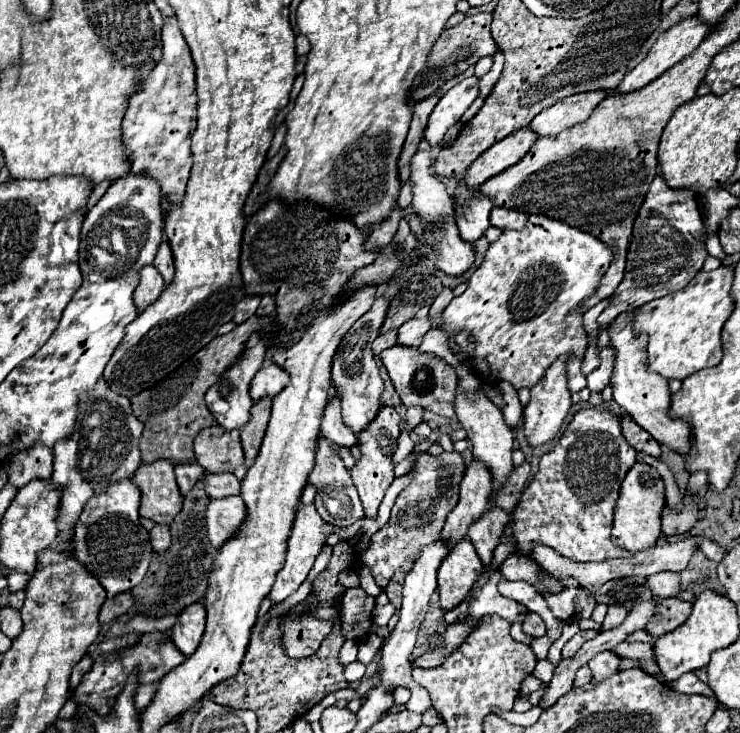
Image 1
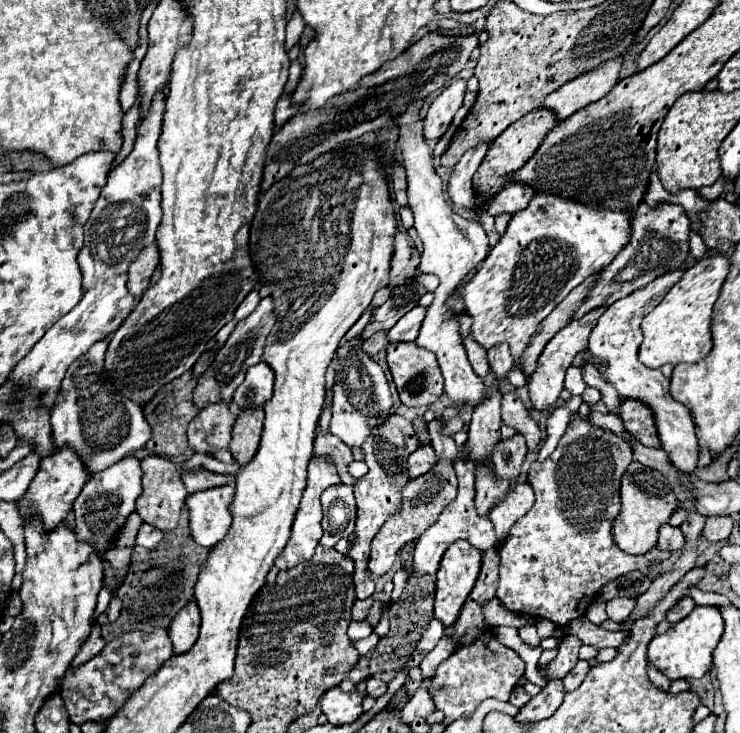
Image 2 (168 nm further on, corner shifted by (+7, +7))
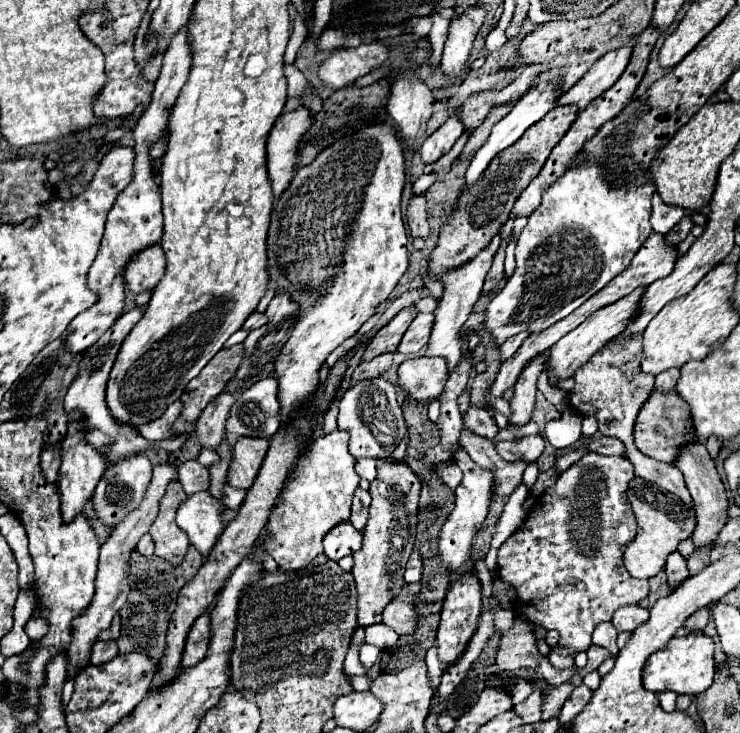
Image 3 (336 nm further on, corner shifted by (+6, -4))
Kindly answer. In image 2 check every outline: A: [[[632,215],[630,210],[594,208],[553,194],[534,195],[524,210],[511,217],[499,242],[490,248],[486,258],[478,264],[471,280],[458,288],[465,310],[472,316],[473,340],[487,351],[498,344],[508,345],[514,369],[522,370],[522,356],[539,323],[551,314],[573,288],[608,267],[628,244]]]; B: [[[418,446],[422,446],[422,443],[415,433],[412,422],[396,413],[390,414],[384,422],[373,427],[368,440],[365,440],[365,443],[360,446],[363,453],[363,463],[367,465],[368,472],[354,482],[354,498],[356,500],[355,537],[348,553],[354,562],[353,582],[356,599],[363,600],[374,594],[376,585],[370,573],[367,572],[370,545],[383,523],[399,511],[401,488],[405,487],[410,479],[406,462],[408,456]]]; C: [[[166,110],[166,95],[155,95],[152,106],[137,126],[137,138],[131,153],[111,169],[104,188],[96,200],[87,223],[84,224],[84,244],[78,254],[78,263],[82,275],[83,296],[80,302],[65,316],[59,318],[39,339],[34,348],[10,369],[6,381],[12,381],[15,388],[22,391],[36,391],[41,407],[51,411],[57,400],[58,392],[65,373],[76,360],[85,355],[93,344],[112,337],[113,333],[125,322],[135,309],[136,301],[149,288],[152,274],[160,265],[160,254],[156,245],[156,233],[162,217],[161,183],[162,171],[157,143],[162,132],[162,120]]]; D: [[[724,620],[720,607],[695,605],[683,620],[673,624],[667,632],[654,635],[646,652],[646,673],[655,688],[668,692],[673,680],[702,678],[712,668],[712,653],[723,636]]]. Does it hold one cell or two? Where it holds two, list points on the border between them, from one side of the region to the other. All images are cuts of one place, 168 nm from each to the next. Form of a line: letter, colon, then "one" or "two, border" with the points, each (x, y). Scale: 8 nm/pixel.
A: one
B: one
C: two, border (155, 244), (147, 245), (128, 266), (126, 288), (136, 300)
D: two, border (647, 660), (659, 670), (671, 681)

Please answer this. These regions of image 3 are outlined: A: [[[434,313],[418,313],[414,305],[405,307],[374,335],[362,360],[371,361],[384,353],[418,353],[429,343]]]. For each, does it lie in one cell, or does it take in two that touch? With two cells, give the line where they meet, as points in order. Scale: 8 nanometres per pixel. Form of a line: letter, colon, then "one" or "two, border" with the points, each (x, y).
A: two, border (418, 313), (403, 333), (397, 350)

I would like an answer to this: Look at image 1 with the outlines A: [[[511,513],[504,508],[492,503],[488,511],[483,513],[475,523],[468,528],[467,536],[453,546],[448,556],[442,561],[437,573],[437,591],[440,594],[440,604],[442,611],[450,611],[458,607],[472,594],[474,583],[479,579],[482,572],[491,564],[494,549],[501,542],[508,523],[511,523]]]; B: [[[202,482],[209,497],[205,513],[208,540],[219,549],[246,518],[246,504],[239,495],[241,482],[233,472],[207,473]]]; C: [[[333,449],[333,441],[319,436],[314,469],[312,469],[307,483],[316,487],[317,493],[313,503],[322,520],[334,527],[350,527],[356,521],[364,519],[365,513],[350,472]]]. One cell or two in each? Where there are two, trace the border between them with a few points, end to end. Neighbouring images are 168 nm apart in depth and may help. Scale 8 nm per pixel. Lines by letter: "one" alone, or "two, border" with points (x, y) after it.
A: two, border (465, 537), (475, 548), (485, 568)
B: two, border (238, 495), (232, 494), (209, 498)
C: one

